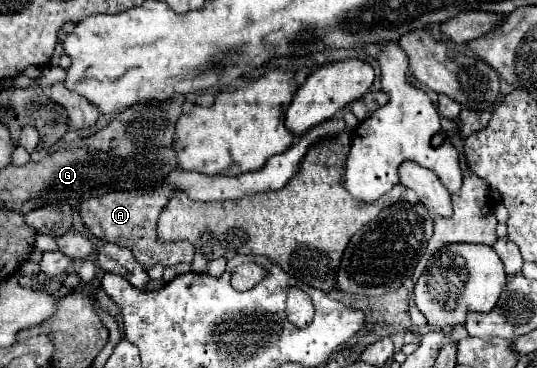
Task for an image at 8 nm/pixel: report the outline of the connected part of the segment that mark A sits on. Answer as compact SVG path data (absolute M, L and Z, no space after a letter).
M138 190L132 192L108 192L102 196L88 198L80 204L80 218L82 224L88 228L90 234L104 242L112 242L124 248L130 248L134 258L144 266L144 270L150 270L156 264L162 266L174 266L180 262L192 262L194 260L194 246L190 242L170 242L170 244L160 244L156 240L156 222L166 206L168 196L148 190L138 194Z

